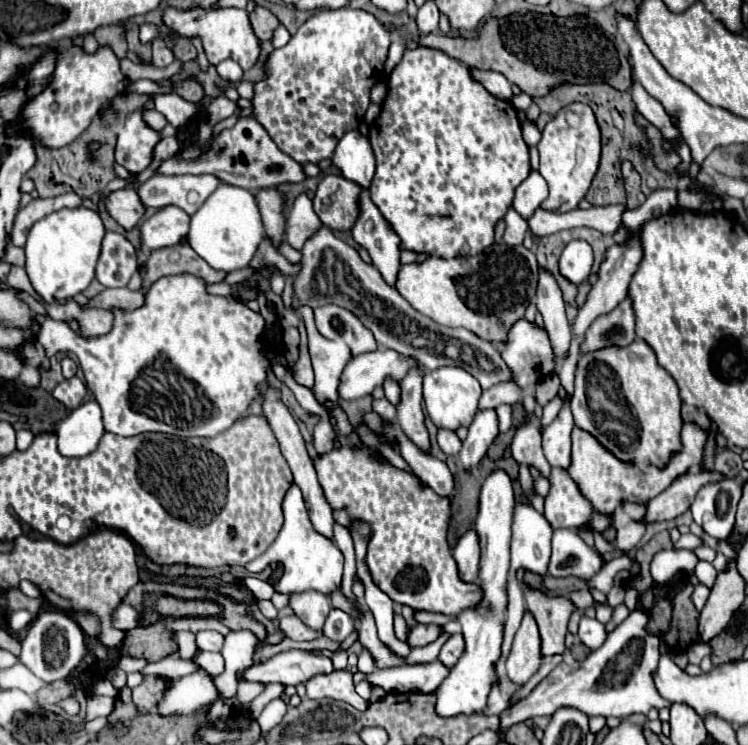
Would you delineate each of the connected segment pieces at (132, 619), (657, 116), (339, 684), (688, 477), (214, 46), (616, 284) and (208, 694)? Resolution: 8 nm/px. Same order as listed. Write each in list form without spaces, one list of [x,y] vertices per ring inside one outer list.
[[[121,603],[119,609],[113,615],[113,623],[115,623],[117,629],[123,629],[123,631],[135,629],[135,627],[141,625],[141,611],[127,605],[127,603]]]
[[[637,81],[633,83],[631,95],[633,95],[633,101],[635,101],[637,111],[639,111],[649,123],[653,123],[657,129],[661,129],[661,133],[663,133],[665,139],[675,139],[675,137],[679,137],[677,131],[675,131],[675,127],[673,127],[671,121],[669,121],[667,111],[661,107],[661,103],[657,103],[657,99],[653,99]]]
[[[333,671],[331,675],[315,675],[305,686],[306,697],[309,699],[339,699],[353,705],[359,711],[365,711],[369,707],[369,701],[357,695],[351,671]]]
[[[691,471],[681,475],[667,487],[661,495],[651,499],[647,503],[647,521],[667,521],[667,519],[677,519],[685,511],[689,511],[695,493],[713,481],[723,481],[727,479],[725,475],[717,471]]]
[[[229,7],[229,9],[219,9],[219,11],[211,11],[211,9],[189,9],[189,11],[175,11],[175,9],[167,9],[165,11],[165,25],[171,27],[173,31],[181,33],[183,37],[201,37],[203,49],[207,53],[209,63],[217,65],[223,59],[233,59],[241,65],[243,71],[251,69],[259,57],[259,39],[255,37],[251,25],[249,25],[249,17],[245,9],[237,9],[237,7]]]
[[[613,243],[611,247],[607,247],[603,263],[599,267],[597,273],[597,283],[591,287],[585,305],[579,309],[579,315],[571,327],[573,331],[573,339],[569,345],[569,355],[559,363],[557,367],[557,375],[561,385],[565,387],[565,391],[571,395],[573,393],[573,373],[575,373],[575,365],[579,359],[579,347],[581,347],[581,335],[585,335],[585,331],[589,329],[589,325],[603,313],[613,311],[625,297],[627,297],[627,289],[629,289],[629,279],[633,279],[633,271],[637,271],[637,263],[641,263],[641,247],[637,247],[637,243],[629,243],[629,247],[621,247],[621,243]]]
[[[199,669],[191,675],[179,677],[165,691],[165,697],[157,705],[159,715],[191,715],[211,705],[219,697],[219,691],[213,683],[213,675],[205,669]]]

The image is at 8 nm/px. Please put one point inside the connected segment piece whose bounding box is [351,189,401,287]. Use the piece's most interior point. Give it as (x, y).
(370, 231)

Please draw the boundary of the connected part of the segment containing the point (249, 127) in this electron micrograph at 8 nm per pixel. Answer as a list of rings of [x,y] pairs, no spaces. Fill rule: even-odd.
[[[241,117],[231,129],[225,129],[219,137],[211,139],[211,145],[207,153],[201,157],[201,161],[181,161],[177,155],[167,159],[159,173],[163,175],[201,175],[211,173],[217,175],[223,183],[243,187],[249,191],[249,187],[257,187],[257,191],[265,187],[277,187],[281,183],[301,183],[307,179],[303,167],[293,161],[289,155],[285,155],[267,135],[267,131],[253,119],[253,117]]]

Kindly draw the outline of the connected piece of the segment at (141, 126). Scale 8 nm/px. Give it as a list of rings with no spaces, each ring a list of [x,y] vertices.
[[[133,113],[123,121],[117,133],[115,161],[131,173],[141,173],[151,165],[159,141],[161,131],[149,127],[139,113]]]

